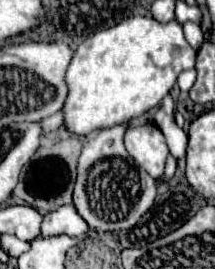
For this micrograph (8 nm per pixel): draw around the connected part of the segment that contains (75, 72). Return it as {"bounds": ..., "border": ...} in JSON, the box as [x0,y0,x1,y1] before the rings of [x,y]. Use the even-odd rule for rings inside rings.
{"bounds":[61,17,195,137],"border":[[[129,17],[129,19],[117,23],[117,25],[111,27],[111,29],[97,31],[95,35],[87,37],[87,39],[77,47],[77,51],[75,51],[75,55],[73,55],[73,59],[71,59],[71,65],[69,65],[69,69],[67,69],[65,83],[67,83],[69,93],[67,93],[65,105],[63,105],[63,109],[61,109],[61,111],[63,111],[63,125],[65,125],[67,131],[71,131],[71,133],[75,133],[75,135],[81,137],[81,135],[89,135],[91,131],[107,129],[107,127],[113,127],[113,125],[117,125],[117,123],[125,123],[125,121],[129,121],[129,119],[133,119],[133,117],[139,117],[141,113],[147,113],[147,111],[159,107],[159,105],[161,105],[161,99],[163,99],[163,97],[171,91],[171,87],[175,85],[177,75],[179,75],[181,71],[185,71],[185,69],[191,69],[193,65],[195,65],[195,49],[185,41],[183,29],[181,29],[181,25],[179,25],[177,21],[169,21],[169,23],[163,25],[163,23],[157,23],[153,17]]]}

